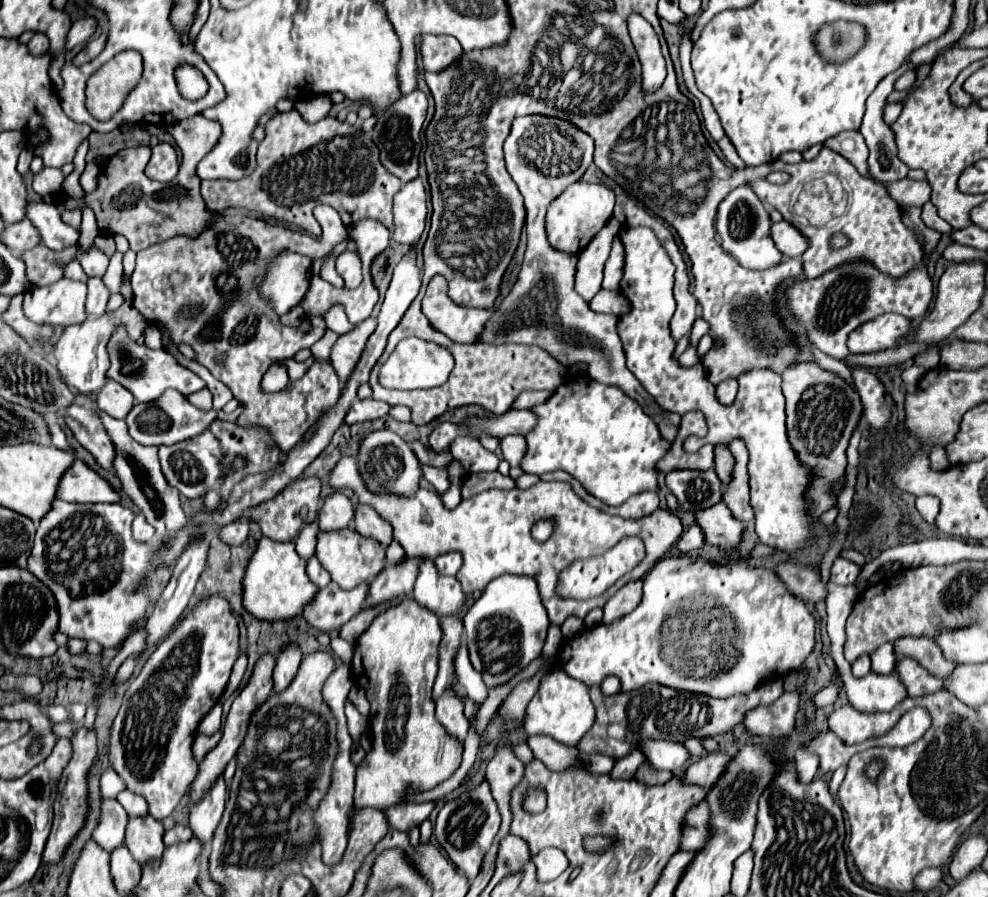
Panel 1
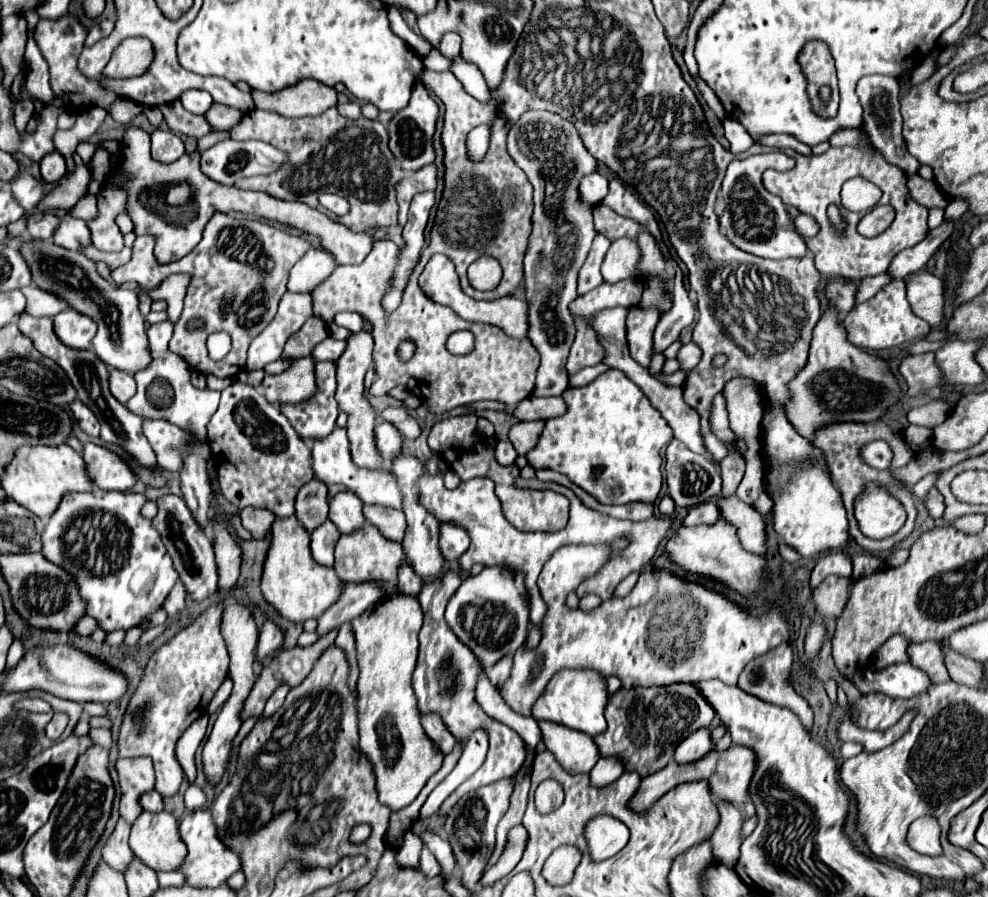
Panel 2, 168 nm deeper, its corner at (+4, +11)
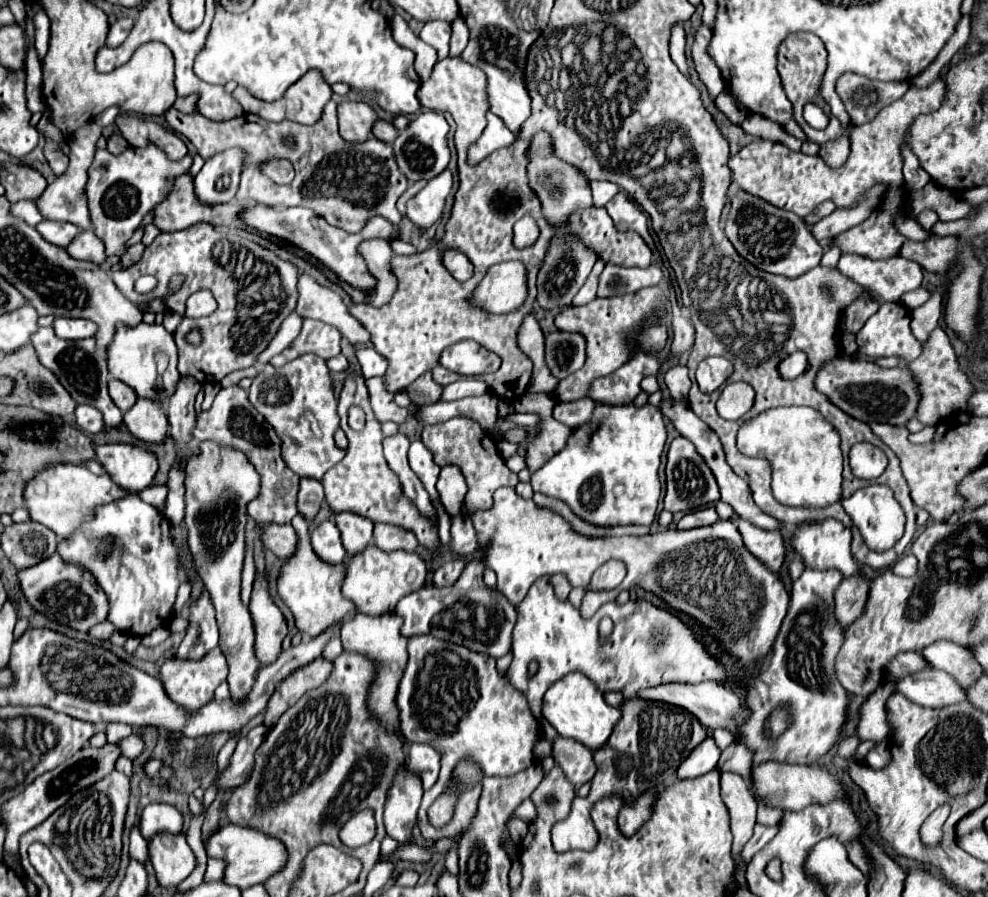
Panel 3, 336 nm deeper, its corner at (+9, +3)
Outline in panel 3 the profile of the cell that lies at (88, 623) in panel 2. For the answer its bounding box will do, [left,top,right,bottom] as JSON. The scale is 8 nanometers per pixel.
[88,622,116,642]

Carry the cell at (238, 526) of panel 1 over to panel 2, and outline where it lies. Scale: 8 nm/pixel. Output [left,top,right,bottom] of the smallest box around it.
[239,508,275,538]

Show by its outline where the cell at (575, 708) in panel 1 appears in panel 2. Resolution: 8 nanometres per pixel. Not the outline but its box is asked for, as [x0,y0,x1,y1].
[533,670,607,736]

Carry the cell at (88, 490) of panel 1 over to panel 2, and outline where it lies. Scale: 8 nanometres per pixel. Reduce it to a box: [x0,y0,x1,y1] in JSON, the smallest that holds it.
[83,444,137,490]

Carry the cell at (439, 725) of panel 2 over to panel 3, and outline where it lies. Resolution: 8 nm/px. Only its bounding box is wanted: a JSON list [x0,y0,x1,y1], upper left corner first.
[408,744,438,790]

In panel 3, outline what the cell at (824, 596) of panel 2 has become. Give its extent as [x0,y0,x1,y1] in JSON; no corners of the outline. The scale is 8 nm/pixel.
[836,574,870,628]

